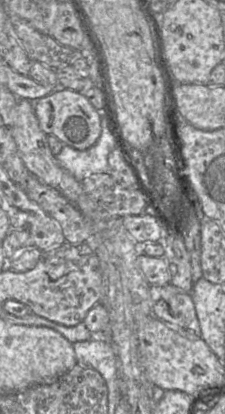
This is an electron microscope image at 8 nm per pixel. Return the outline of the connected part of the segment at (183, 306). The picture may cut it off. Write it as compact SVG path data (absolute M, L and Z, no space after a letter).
M167 284L163 286L150 285L149 294L152 314L155 317L163 322L192 330L194 337L200 338L201 329L190 293L186 293L172 284Z

